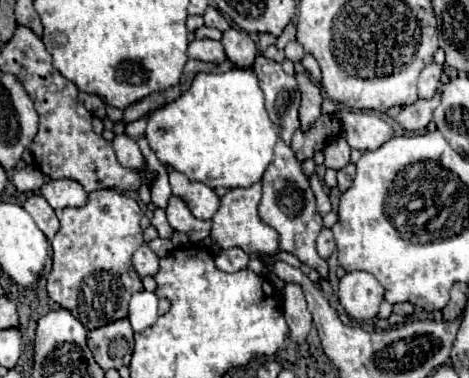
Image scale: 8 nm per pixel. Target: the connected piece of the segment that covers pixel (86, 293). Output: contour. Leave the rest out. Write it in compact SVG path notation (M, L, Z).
M112 188L94 190L88 196L88 204L82 208L62 208L56 210L56 216L60 220L60 230L56 232L52 240L52 270L48 274L46 290L48 296L58 302L62 308L70 310L74 318L82 322L86 330L94 330L100 326L106 326L114 320L128 316L128 302L134 292L142 292L142 278L138 272L134 272L132 266L132 254L144 244L142 240L142 228L140 228L140 216L142 210L136 200L118 194Z

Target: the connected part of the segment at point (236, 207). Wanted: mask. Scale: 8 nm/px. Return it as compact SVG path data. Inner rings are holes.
M256 182L250 188L232 188L226 196L220 198L220 208L212 216L210 238L218 244L218 248L242 248L244 252L266 252L274 256L278 252L278 234L260 222L258 218L258 202L262 196L262 184Z

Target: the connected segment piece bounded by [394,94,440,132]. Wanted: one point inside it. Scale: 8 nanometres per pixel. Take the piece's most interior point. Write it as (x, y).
(414, 118)

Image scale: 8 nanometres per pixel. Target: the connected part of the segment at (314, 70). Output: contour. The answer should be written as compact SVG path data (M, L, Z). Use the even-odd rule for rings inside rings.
M306 54L304 56L304 60L302 60L302 66L306 68L306 72L312 76L312 80L316 80L316 82L320 82L320 68L318 68L318 62L310 56L310 54Z

